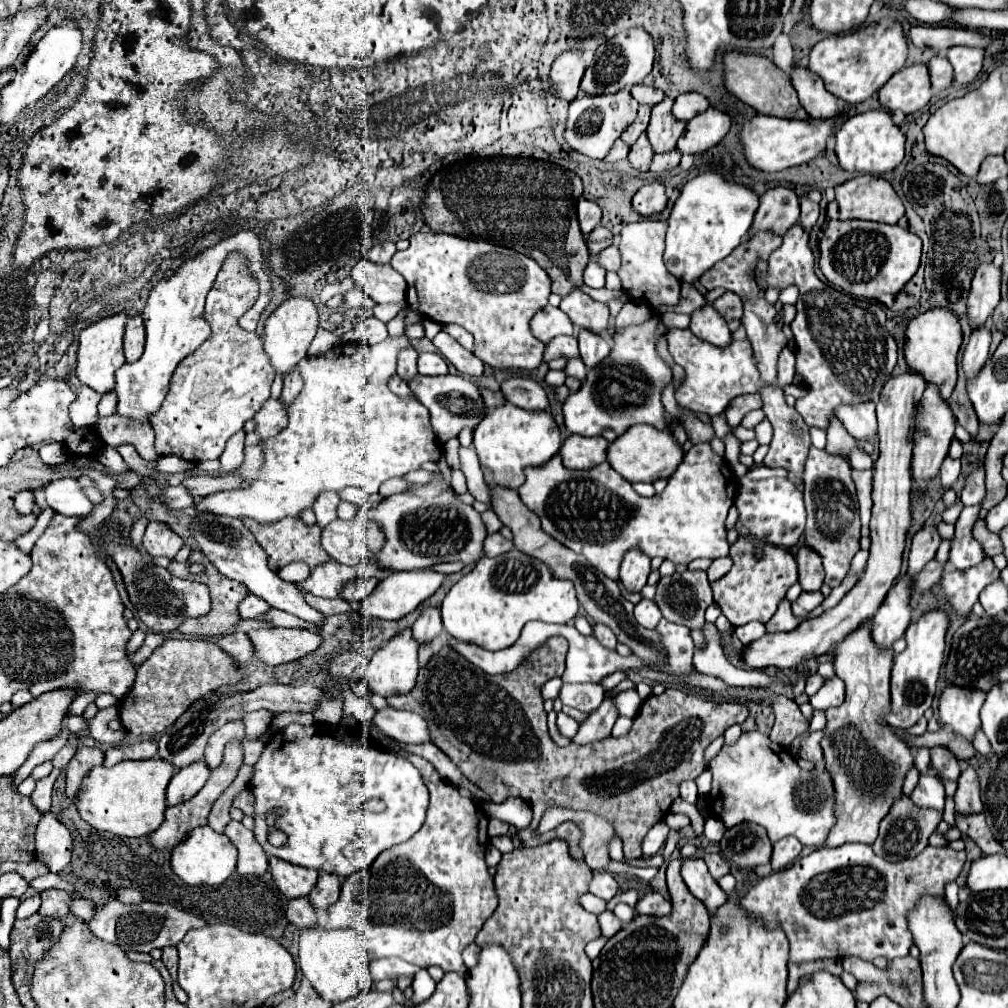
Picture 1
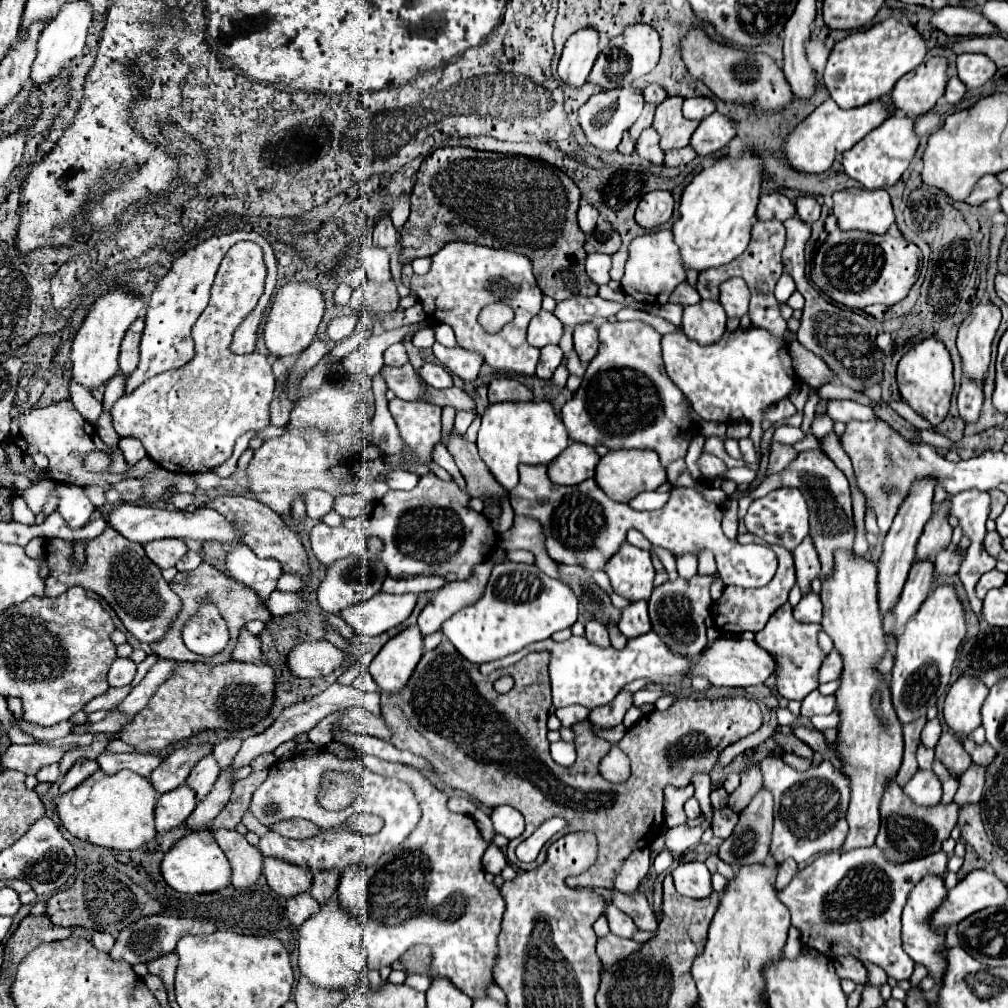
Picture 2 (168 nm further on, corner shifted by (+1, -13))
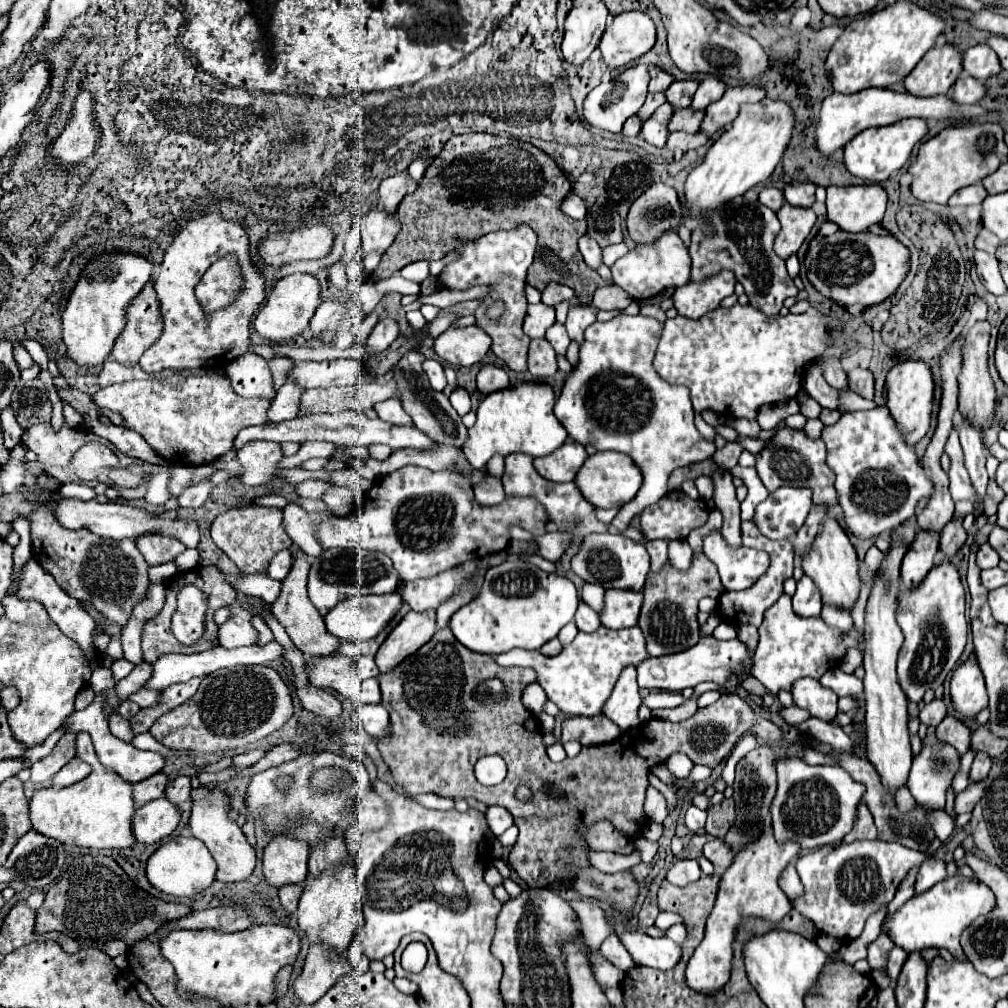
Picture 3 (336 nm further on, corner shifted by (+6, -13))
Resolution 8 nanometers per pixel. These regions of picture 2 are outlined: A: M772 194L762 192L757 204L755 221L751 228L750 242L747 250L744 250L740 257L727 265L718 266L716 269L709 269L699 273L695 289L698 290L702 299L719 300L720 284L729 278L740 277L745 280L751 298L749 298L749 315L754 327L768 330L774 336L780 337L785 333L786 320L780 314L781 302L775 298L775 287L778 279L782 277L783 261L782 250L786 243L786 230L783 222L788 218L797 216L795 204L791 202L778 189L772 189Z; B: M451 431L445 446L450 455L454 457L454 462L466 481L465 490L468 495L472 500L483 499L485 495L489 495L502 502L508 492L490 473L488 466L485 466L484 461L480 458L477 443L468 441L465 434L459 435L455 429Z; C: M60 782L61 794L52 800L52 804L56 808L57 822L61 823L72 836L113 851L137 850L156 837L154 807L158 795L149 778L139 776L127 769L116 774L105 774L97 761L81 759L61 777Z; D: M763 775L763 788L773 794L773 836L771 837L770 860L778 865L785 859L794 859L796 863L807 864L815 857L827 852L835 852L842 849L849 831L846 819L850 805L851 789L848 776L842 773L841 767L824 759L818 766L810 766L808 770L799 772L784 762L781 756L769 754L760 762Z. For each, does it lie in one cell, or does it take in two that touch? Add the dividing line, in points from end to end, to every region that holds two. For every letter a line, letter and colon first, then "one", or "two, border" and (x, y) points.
A: two, border (755, 217), (757, 216), (765, 220), (774, 218), (782, 223)
B: one
C: two, border (99, 769), (73, 788), (61, 793)
D: one

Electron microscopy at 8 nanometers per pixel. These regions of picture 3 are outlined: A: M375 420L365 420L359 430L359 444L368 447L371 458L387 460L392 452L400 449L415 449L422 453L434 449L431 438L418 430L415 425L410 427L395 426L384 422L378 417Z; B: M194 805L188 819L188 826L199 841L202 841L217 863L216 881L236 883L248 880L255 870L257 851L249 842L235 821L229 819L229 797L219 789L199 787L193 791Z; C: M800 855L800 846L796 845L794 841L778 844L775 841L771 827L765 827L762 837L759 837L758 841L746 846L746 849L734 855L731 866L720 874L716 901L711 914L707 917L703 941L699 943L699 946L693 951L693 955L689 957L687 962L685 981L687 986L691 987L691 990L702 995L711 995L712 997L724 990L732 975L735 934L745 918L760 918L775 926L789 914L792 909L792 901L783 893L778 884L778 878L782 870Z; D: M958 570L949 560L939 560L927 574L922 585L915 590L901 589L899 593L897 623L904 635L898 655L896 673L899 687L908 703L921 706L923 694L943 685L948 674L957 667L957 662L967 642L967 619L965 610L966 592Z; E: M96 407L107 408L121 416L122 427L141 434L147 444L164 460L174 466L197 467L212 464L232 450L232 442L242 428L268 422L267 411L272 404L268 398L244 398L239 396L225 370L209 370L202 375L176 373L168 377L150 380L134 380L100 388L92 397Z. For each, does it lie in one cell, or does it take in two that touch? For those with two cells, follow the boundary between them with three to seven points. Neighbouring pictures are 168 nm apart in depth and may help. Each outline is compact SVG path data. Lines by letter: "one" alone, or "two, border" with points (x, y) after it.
A: two, border (368, 447), (372, 443), (384, 443), (393, 451)
B: one
C: one
D: one
E: one

